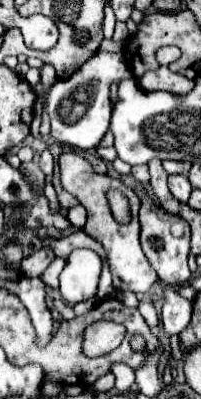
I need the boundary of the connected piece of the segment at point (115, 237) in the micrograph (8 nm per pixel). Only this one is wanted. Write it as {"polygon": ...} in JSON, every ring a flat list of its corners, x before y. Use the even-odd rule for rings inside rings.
{"polygon":[[67,152,67,154,61,154,59,156,59,170,61,170,61,184,63,188,73,194,79,204,87,210,87,224,85,224,85,232,95,236,107,250,109,254,109,266,111,266,111,274,113,274,113,288,117,290,131,290,135,294,139,292,147,292,155,282,157,282,157,274,155,270,151,268,151,264,147,262,141,246,139,246,139,220,137,220,137,210,139,210,139,198,135,196,135,192,125,186,121,180,117,178,111,178,111,176,101,176,97,174,91,164,77,152],[109,188,117,188,121,190,127,198,129,198,129,204,131,204,131,222,129,224,117,224,111,216,111,210,109,210,109,204,107,204,107,198,105,198,105,192]]}

